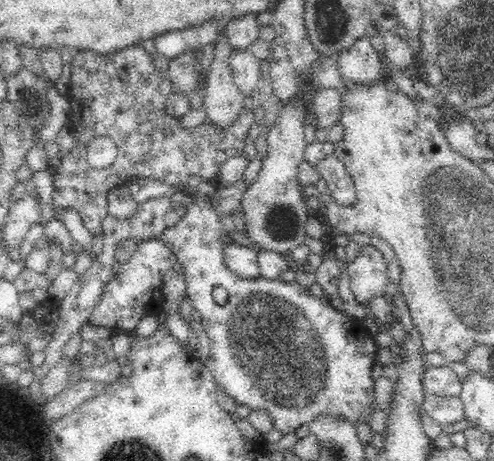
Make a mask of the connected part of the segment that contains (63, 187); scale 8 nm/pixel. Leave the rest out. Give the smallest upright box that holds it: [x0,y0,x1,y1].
[52,44,255,238]

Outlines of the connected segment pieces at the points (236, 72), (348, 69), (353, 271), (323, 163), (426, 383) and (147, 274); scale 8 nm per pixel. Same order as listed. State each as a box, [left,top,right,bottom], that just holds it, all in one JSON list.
[[229,49,261,94],[337,34,384,84],[345,245,388,306],[314,153,356,207],[423,364,463,398],[89,238,177,334]]

